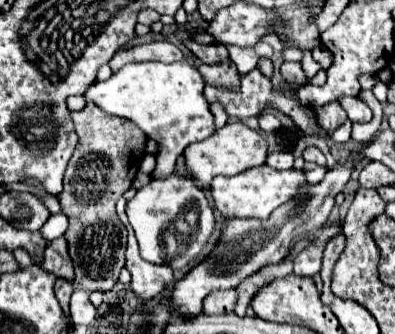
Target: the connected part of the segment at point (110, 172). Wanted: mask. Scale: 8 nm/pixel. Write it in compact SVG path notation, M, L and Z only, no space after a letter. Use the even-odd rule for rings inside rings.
M95 105L71 113L71 119L79 135L79 145L67 165L65 187L59 195L59 203L63 213L69 217L65 239L75 265L75 289L89 293L111 291L125 267L127 247L127 229L115 213L115 203L135 179L147 137L135 123L113 117Z

